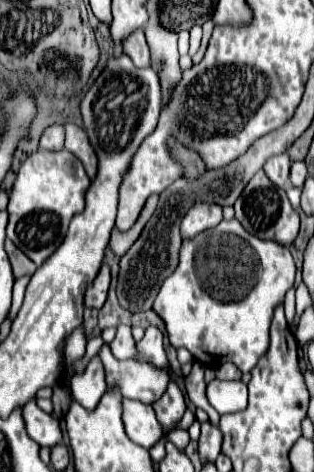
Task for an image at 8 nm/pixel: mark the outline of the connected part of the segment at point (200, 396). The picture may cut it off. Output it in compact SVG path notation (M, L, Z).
M195 361L190 374L185 378L185 390L191 402L197 408L203 409L208 414L210 422L216 426L220 420L220 415L207 400L207 384L204 380L204 372L205 366Z

